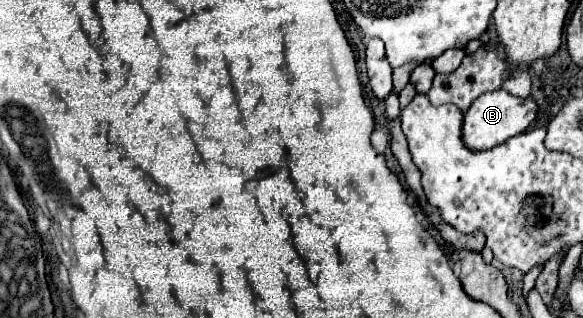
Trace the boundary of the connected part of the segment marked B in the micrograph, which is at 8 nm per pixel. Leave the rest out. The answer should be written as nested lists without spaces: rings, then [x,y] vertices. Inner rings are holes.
[[[504,89],[484,93],[476,101],[472,101],[472,107],[468,111],[464,111],[462,141],[464,141],[464,145],[468,145],[468,149],[474,149],[474,151],[490,149],[490,147],[504,143],[506,139],[522,133],[536,119],[536,113],[538,113],[538,107],[530,97],[522,99]]]

